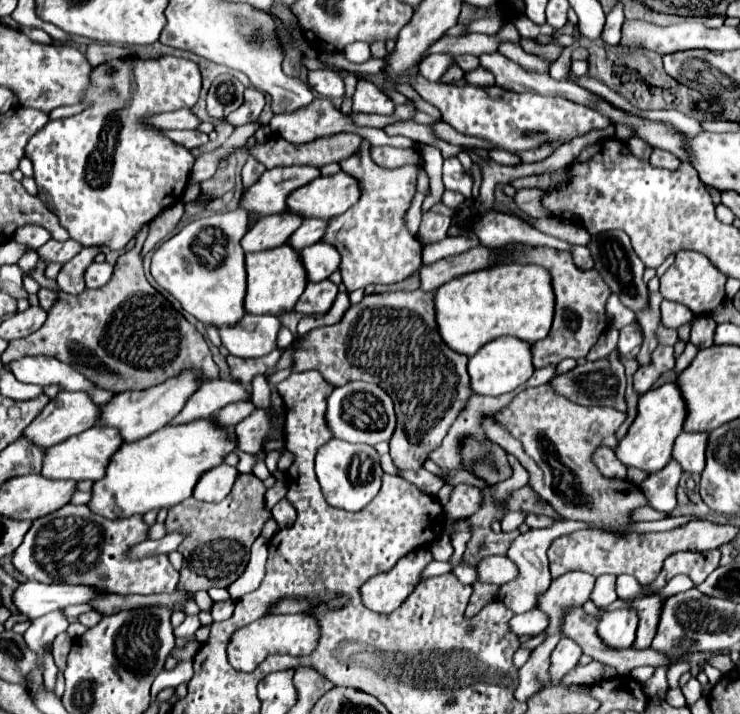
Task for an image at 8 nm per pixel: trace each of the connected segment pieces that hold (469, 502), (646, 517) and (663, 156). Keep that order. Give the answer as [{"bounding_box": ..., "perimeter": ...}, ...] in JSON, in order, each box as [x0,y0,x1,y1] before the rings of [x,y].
[{"bounding_box":[444,485,482,519],"perimeter":[[[456,485],[450,495],[450,501],[444,505],[446,519],[468,519],[482,507],[482,501],[482,489],[474,485]]]},{"bounding_box":[632,507,668,521],"perimeter":[[[642,507],[642,509],[636,509],[632,513],[632,519],[634,521],[658,521],[658,519],[664,519],[664,517],[668,517],[668,513],[656,511],[652,507]]]},{"bounding_box":[650,149,680,169],"perimeter":[[[654,149],[650,155],[650,163],[654,167],[668,167],[668,169],[678,169],[680,167],[680,159],[668,151],[662,149]]]}]

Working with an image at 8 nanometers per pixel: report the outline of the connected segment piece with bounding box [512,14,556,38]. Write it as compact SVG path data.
M518 15L514 17L512 22L517 28L518 32L523 37L536 38L538 35L553 35L556 30L545 23L544 25L536 25L528 17L523 15Z

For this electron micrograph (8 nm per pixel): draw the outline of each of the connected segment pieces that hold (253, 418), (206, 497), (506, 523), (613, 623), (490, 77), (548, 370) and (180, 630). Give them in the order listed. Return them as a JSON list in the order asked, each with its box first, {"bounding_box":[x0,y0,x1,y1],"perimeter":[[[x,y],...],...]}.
[{"bounding_box":[236,409,281,455],"perimeter":[[[256,409],[256,413],[252,413],[250,417],[242,419],[236,425],[236,433],[238,433],[238,449],[250,455],[258,455],[262,451],[262,439],[269,435],[272,440],[278,439],[281,431],[272,431],[270,427],[270,413],[264,409]]]},{"bounding_box":[194,463,238,503],"perimeter":[[[226,463],[218,465],[216,469],[204,473],[204,477],[200,477],[200,481],[198,481],[196,489],[194,489],[194,497],[198,501],[218,503],[230,493],[236,477],[238,477],[236,467],[230,467]]]},{"bounding_box":[502,513,526,531],"perimeter":[[[508,513],[504,519],[502,519],[502,531],[514,531],[518,529],[518,525],[524,523],[524,517],[526,513]]]},{"bounding_box":[598,609,638,649],"perimeter":[[[616,609],[606,611],[600,617],[598,635],[602,641],[614,649],[626,649],[632,647],[638,627],[638,613],[634,609]]]},{"bounding_box":[463,66,495,87],"perimeter":[[[478,66],[476,69],[465,73],[463,77],[469,84],[474,86],[487,87],[495,84],[494,75],[484,69],[482,66]]]},{"bounding_box":[522,367,556,389],"perimeter":[[[544,367],[544,369],[536,369],[534,375],[522,385],[522,389],[526,389],[528,385],[530,387],[536,387],[536,385],[542,385],[542,383],[548,383],[552,377],[554,377],[554,369],[556,367]]]},{"bounding_box":[176,615,200,637],"perimeter":[[[186,615],[184,623],[182,623],[180,627],[176,627],[176,637],[192,637],[192,635],[198,631],[198,627],[200,627],[198,617],[196,617],[196,615],[194,615],[194,617],[188,617],[188,615]]]}]

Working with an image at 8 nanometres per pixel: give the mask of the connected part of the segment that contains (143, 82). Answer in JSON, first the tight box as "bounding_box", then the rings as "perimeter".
{"bounding_box":[26,57,202,251],"perimeter":[[[160,57],[160,59],[116,59],[92,69],[90,87],[84,101],[90,103],[80,115],[50,121],[36,133],[26,147],[26,157],[34,165],[34,179],[38,197],[56,213],[60,225],[68,229],[70,237],[84,247],[108,247],[112,251],[124,249],[142,227],[146,227],[160,211],[182,201],[182,191],[188,185],[188,175],[194,165],[194,155],[168,141],[160,131],[146,127],[142,121],[154,113],[194,107],[202,89],[198,65],[188,59]]]}

